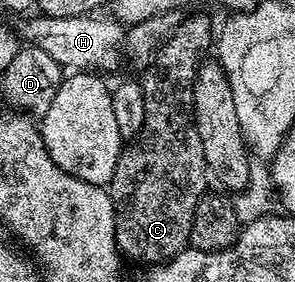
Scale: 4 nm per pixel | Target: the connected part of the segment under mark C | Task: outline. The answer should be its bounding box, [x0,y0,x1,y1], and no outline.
[106,22,210,264]

